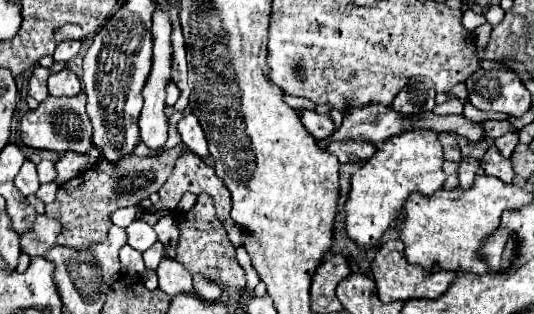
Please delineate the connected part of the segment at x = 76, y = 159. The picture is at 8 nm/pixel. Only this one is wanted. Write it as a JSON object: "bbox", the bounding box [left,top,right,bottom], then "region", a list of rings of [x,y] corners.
{"bbox":[55,146,99,186],"region":[[[91,146],[89,152],[65,152],[59,156],[59,160],[55,162],[55,170],[57,170],[57,178],[55,182],[61,186],[63,182],[71,180],[73,176],[77,176],[81,170],[85,172],[85,168],[91,168],[95,164],[95,158],[99,156],[99,148]]]}

